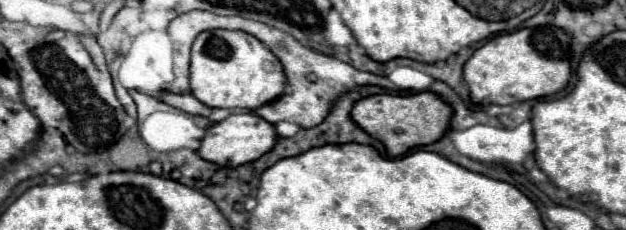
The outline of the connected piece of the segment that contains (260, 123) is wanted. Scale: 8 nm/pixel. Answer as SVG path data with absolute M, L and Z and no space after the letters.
M231 113L227 119L223 119L221 123L207 129L207 135L199 147L199 155L205 161L235 169L239 165L251 163L251 161L263 157L265 153L269 153L275 147L277 139L279 139L279 135L275 131L275 125L271 125L263 117L259 117L255 113Z

